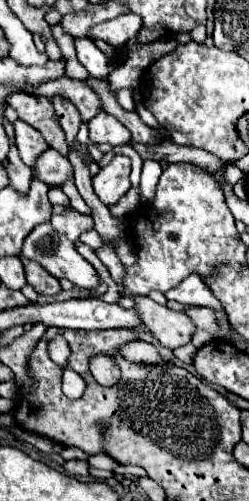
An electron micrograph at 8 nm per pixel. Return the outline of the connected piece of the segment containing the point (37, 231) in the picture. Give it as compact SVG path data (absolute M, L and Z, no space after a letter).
M48 222L36 226L24 240L22 254L42 264L54 278L68 278L74 286L94 290L98 286L98 274L90 262L86 262L76 248L58 234Z

